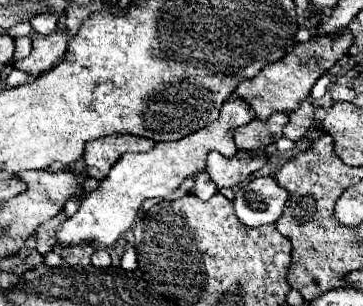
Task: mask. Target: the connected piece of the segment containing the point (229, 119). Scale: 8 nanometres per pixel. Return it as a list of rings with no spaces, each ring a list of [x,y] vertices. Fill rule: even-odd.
[[[235,93],[229,95],[229,99],[223,103],[219,119],[215,123],[209,123],[207,127],[201,127],[193,135],[187,135],[179,141],[171,143],[155,143],[155,147],[147,153],[125,153],[119,157],[119,161],[111,167],[111,175],[107,175],[99,187],[81,201],[75,215],[71,215],[59,231],[55,231],[57,245],[59,247],[71,247],[79,243],[89,245],[103,245],[111,247],[121,239],[129,227],[133,225],[137,217],[137,209],[141,203],[149,197],[165,199],[169,197],[183,179],[195,175],[197,171],[205,169],[205,157],[209,151],[219,151],[225,157],[231,157],[237,153],[237,147],[233,143],[233,133],[237,127],[251,121],[251,107],[247,101],[237,97]]]

